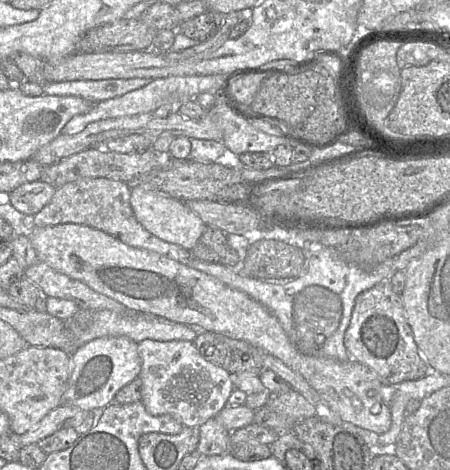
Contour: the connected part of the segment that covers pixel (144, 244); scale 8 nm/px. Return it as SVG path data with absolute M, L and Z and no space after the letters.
M80 178L56 188L50 202L29 218L33 227L73 223L102 230L125 244L156 252L179 263L190 265L191 251L166 242L140 224L130 203L131 191L127 183L108 178Z

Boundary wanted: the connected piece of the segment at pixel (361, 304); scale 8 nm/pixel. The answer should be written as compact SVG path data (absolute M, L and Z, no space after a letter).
M390 280L357 296L344 344L350 357L372 369L383 384L397 385L427 376L426 363L407 322L401 296L393 291Z

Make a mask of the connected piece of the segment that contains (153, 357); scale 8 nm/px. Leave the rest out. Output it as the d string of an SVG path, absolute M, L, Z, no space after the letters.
M145 339L138 343L138 352L141 358L141 400L151 415L168 414L184 426L200 427L226 407L235 389L231 374L206 360L193 342Z

